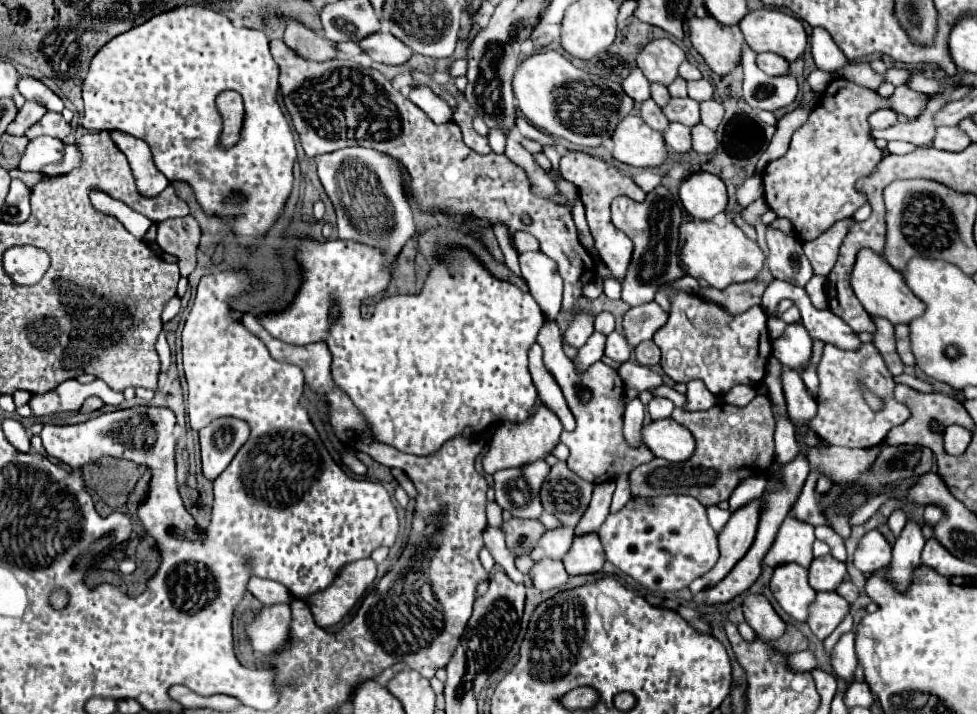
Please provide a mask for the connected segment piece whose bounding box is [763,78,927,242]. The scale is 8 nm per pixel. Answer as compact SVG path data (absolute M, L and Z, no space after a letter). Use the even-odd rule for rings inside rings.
M835 78L821 94L819 104L813 108L807 122L795 130L789 150L767 164L763 186L769 208L773 208L779 218L791 220L801 242L815 240L837 220L849 218L865 204L865 196L855 190L855 182L865 178L865 174L869 176L881 162L881 150L869 136L869 114L879 108L891 108L915 118L925 106L927 96L913 92L907 86L895 88L895 94L889 100L883 100L873 90L861 88L845 78Z

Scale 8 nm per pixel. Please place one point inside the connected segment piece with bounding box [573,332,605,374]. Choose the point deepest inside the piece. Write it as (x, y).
(593, 350)

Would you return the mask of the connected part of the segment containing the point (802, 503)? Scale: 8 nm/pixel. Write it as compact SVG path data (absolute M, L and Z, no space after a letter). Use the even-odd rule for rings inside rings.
M813 472L813 474L807 478L807 482L805 482L805 486L803 486L803 490L801 490L801 496L799 496L797 504L793 506L791 516L799 518L799 520L805 520L805 522L809 522L811 526L821 526L821 524L829 526L829 522L825 522L825 514L821 514L821 508L817 506L817 500L815 500L815 482L817 482L815 476L817 476L817 474Z

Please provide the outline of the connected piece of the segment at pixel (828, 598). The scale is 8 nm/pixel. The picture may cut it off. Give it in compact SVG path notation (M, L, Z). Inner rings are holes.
M817 592L813 606L809 606L807 624L819 640L825 640L849 612L849 602L837 592Z

